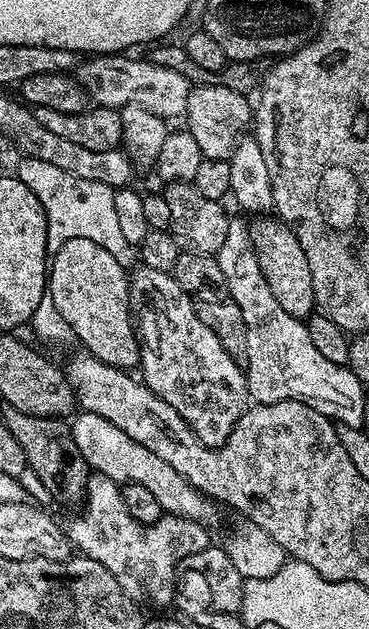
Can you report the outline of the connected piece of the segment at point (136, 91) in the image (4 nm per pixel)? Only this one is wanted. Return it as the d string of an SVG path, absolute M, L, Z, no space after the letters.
M119 53L86 57L76 67L75 77L77 83L88 92L90 99L97 106L120 108L127 104L139 104L143 108L147 108L147 112L155 112L160 118L166 120L172 120L172 118L180 119L187 108L187 96L191 89L190 82L177 72L173 72L169 68L160 67L159 64L148 61L144 57L141 57L142 59L129 57L133 56L126 56L124 53Z

